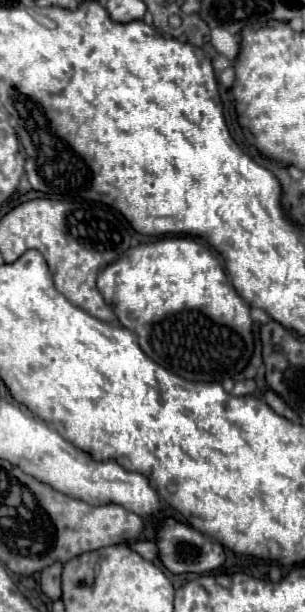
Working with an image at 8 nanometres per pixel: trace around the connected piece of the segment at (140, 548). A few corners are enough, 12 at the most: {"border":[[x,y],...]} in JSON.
{"border":[[150,540],[132,544],[132,550],[146,560],[158,556],[156,544]]}

